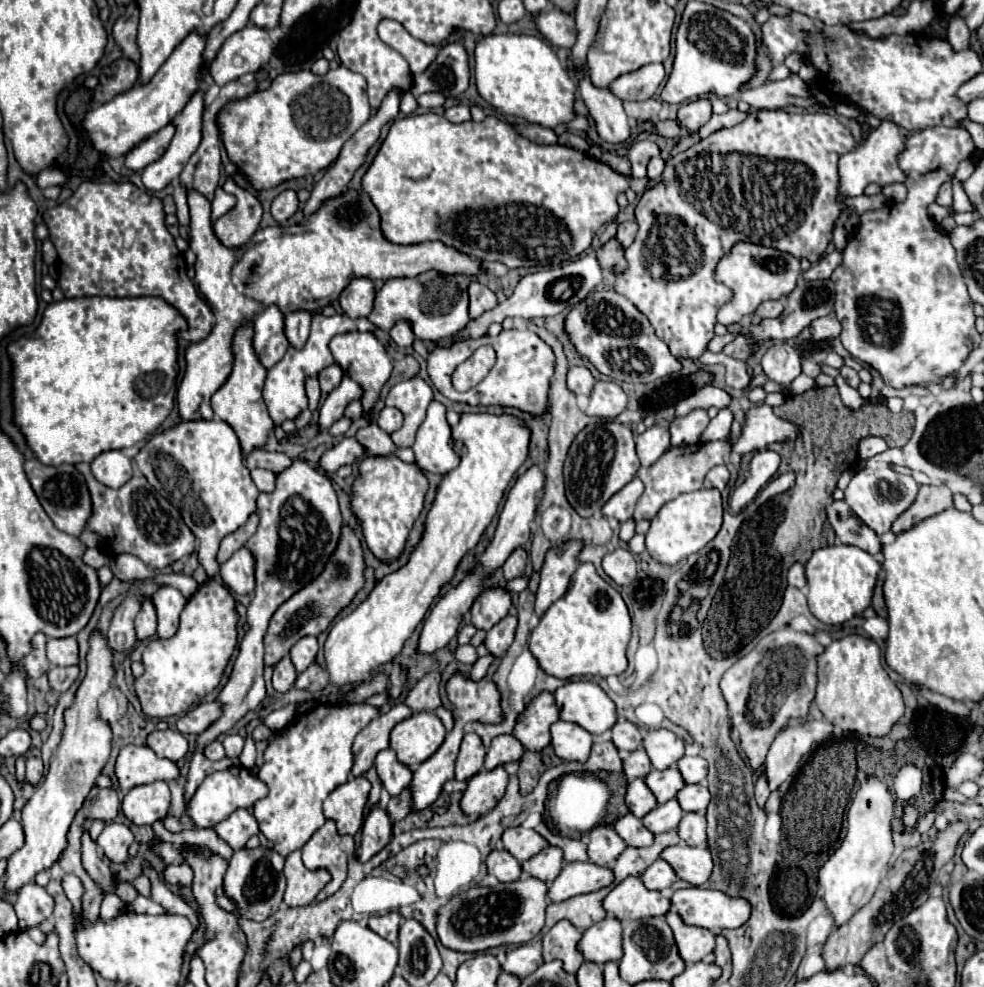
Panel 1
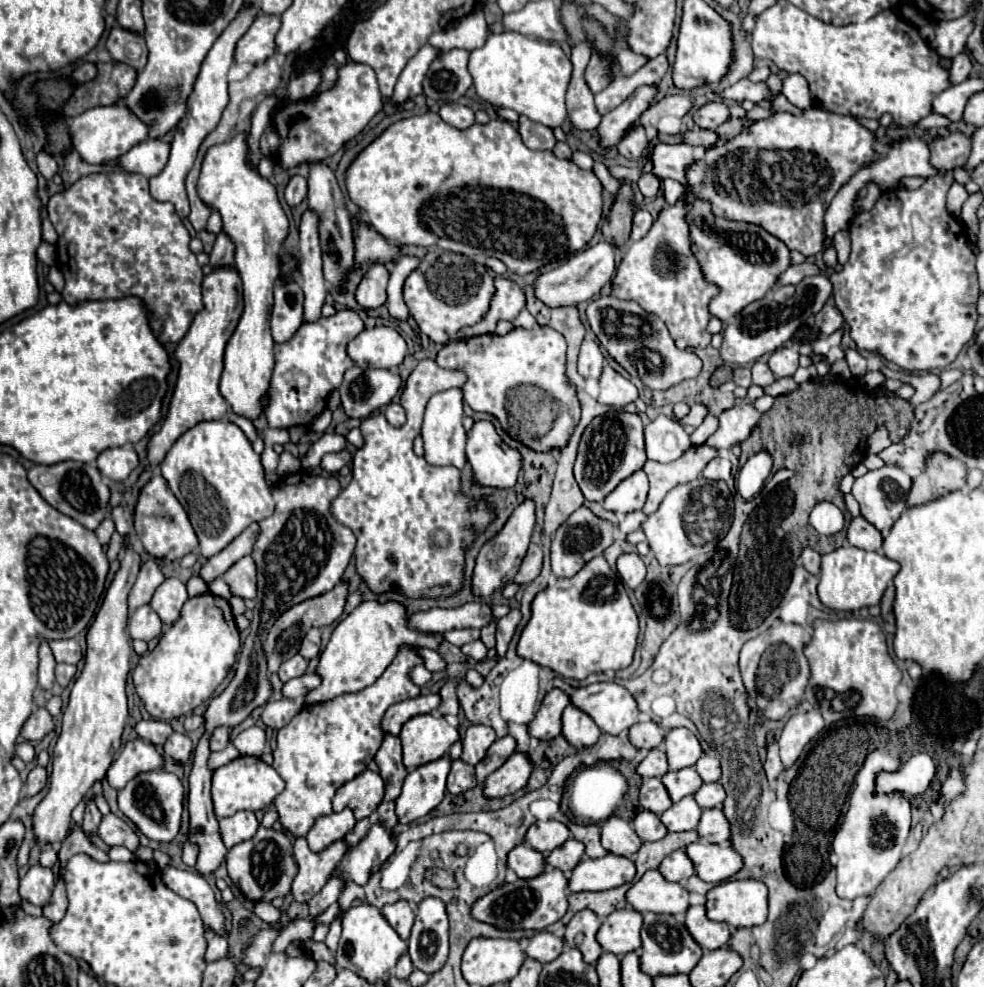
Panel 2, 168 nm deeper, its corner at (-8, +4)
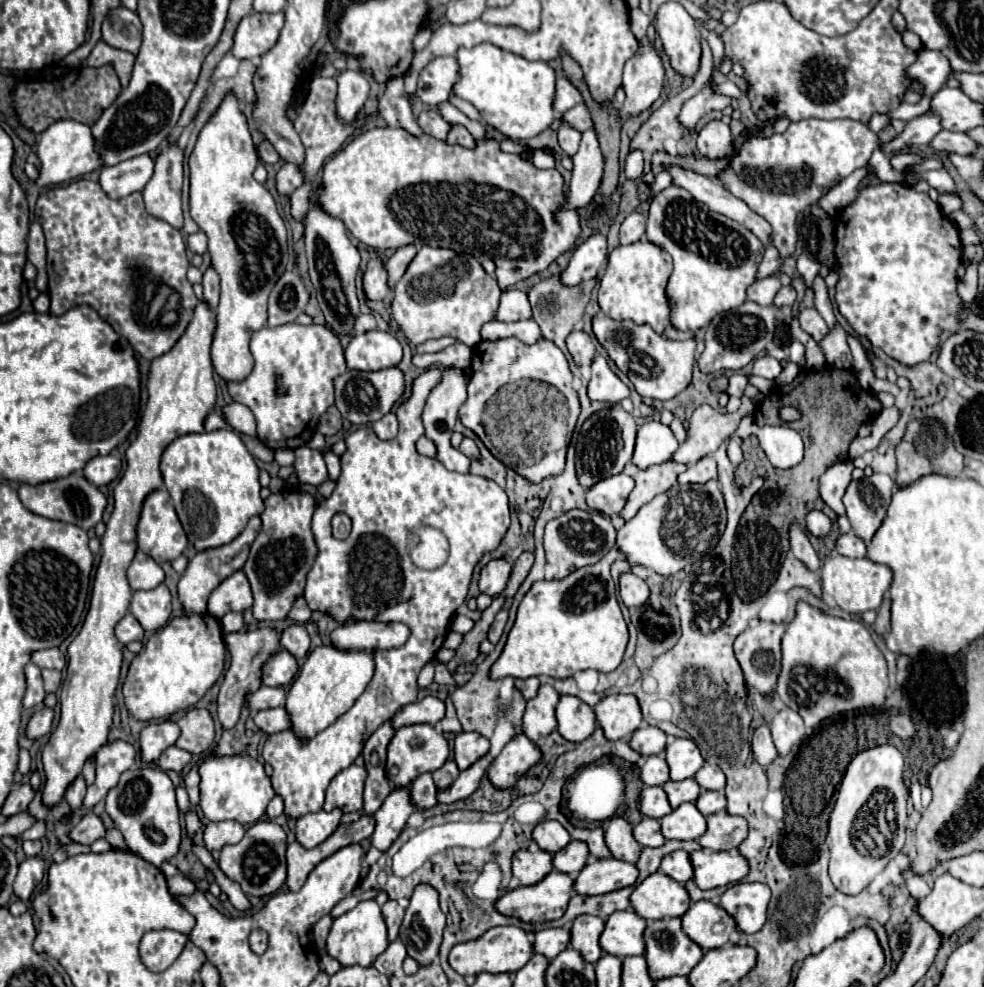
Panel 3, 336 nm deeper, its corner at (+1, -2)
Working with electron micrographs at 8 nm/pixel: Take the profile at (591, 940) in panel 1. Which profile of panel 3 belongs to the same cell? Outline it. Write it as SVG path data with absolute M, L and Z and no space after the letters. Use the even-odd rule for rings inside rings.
M616 911L606 921L606 929L600 937L600 947L616 957L644 955L644 929L646 921L636 911Z

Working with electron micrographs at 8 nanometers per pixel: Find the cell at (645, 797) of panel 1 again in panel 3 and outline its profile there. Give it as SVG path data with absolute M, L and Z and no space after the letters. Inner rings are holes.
M644 787L642 789L640 813L646 817L654 817L654 819L662 819L664 815L672 813L672 807L670 807L662 787Z

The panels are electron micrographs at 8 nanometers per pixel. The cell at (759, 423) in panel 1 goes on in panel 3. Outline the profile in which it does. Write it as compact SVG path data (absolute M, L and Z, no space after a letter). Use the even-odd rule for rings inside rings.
M743 396L742 405L734 413L716 411L710 405L700 405L692 417L690 427L686 429L686 441L680 443L678 451L672 455L672 461L682 465L692 465L702 457L710 455L720 447L722 441L730 439L730 435L738 429L742 417L753 411L751 400Z

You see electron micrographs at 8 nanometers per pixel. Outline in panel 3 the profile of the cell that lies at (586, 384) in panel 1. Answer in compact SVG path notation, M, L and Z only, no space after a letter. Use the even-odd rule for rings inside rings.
M572 331L568 337L566 337L566 347L572 355L572 359L578 363L578 365L590 365L596 351L594 351L594 343L590 339L588 333L584 331Z

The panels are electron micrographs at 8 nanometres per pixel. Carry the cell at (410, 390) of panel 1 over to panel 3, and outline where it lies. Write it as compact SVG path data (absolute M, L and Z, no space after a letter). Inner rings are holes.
M440 367L428 369L424 375L420 375L414 381L412 395L406 403L402 403L396 411L400 421L400 433L392 441L380 441L376 433L370 427L358 429L346 437L346 453L342 455L342 473L336 481L336 489L332 495L318 505L312 519L312 533L318 547L318 557L312 565L312 569L306 575L306 591L304 599L308 601L308 607L312 611L326 611L336 619L338 623L344 623L348 619L352 621L400 621L408 625L410 639L398 647L388 651L376 651L374 653L374 677L368 683L366 691L356 699L356 703L340 715L330 727L320 731L314 739L308 739L304 743L296 743L296 735L288 729L282 733L270 735L270 739L264 745L262 757L266 763L272 765L272 787L274 791L284 799L284 813L288 817L298 819L300 815L306 815L308 811L320 811L324 805L324 793L330 783L342 769L350 767L354 759L360 755L364 741L380 727L380 723L388 721L398 709L404 705L410 705L418 697L418 683L416 677L420 669L432 661L442 647L448 625L456 615L456 609L464 603L468 595L468 587L472 581L474 567L478 561L494 551L502 537L506 535L510 527L510 511L508 511L508 497L504 489L494 483L492 479L478 477L472 473L454 473L448 471L440 461L424 457L416 451L416 441L424 435L422 427L422 409L428 397L428 391L440 381ZM344 511L352 519L352 531L346 539L334 539L330 537L330 519ZM416 525L438 525L438 529L446 535L450 543L450 555L446 563L434 571L418 569L414 563L410 563L408 555L408 531Z

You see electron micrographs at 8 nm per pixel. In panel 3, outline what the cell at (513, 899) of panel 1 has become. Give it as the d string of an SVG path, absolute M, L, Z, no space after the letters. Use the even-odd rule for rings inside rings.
M552 869L540 883L530 885L530 887L518 887L514 891L506 891L498 901L496 901L496 909L502 915L510 915L510 917L518 917L526 923L544 923L544 921L552 921L552 919L560 919L568 907L568 901L572 897L574 891L574 879L566 873L560 873L556 869Z

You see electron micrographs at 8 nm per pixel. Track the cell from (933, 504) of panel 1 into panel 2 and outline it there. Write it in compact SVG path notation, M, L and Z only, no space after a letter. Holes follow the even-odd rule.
M935 453L927 461L923 475L913 479L913 487L907 497L907 507L917 507L945 497L957 489L965 487L965 465L959 459Z

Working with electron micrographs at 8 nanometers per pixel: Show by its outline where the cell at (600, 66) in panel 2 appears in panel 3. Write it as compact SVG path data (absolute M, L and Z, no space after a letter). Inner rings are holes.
M560 77L556 81L556 93L554 93L554 101L552 101L554 111L564 113L578 103L582 103L582 95L578 93L578 89L566 77Z

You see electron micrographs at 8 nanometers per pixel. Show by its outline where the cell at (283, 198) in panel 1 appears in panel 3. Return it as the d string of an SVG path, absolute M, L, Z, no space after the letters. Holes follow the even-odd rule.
M284 163L276 175L276 187L280 195L290 195L302 185L302 173L296 163Z

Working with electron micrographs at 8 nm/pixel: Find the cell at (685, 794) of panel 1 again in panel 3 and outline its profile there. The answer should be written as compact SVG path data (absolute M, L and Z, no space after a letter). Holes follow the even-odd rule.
M702 791L696 801L696 807L702 815L708 817L712 813L720 813L726 809L726 797L720 791Z

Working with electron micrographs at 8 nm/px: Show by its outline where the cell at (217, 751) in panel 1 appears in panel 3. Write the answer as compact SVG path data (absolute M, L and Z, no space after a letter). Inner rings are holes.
M188 709L178 721L180 737L176 741L176 747L200 755L204 753L212 741L214 741L214 719L208 709Z

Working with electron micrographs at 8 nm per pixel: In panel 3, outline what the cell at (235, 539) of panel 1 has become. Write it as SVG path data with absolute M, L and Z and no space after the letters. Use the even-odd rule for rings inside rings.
M252 517L246 525L246 529L230 543L226 545L220 545L220 547L214 547L214 549L204 549L204 551L198 551L194 555L194 559L188 563L188 569L184 571L184 575L180 577L178 581L178 597L184 605L184 613L192 615L206 615L208 609L206 609L206 603L208 603L208 595L226 579L230 577L232 573L240 571L248 559L248 551L250 551L250 545L252 541L256 539L256 535L260 533L260 527L262 527L262 521L260 517Z

